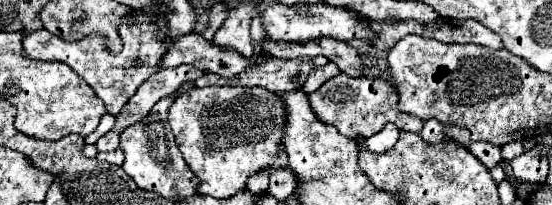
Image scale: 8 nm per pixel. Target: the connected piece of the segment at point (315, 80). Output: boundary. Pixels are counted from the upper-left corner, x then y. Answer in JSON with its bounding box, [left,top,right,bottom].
[302,63,340,95]

